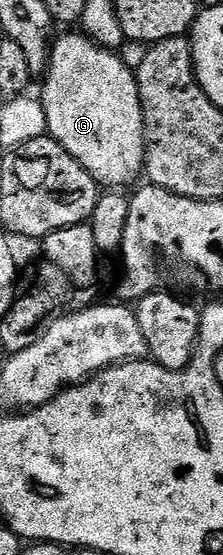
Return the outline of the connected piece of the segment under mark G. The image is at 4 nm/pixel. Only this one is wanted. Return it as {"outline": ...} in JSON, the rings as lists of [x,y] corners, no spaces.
{"outline":[[[82,33],[63,35],[51,44],[51,58],[47,60],[45,78],[42,80],[41,100],[47,114],[47,130],[52,139],[77,157],[81,165],[107,189],[123,189],[126,183],[142,176],[147,162],[147,137],[143,131],[143,106],[139,96],[136,72],[123,62],[116,52],[88,39]]]}

